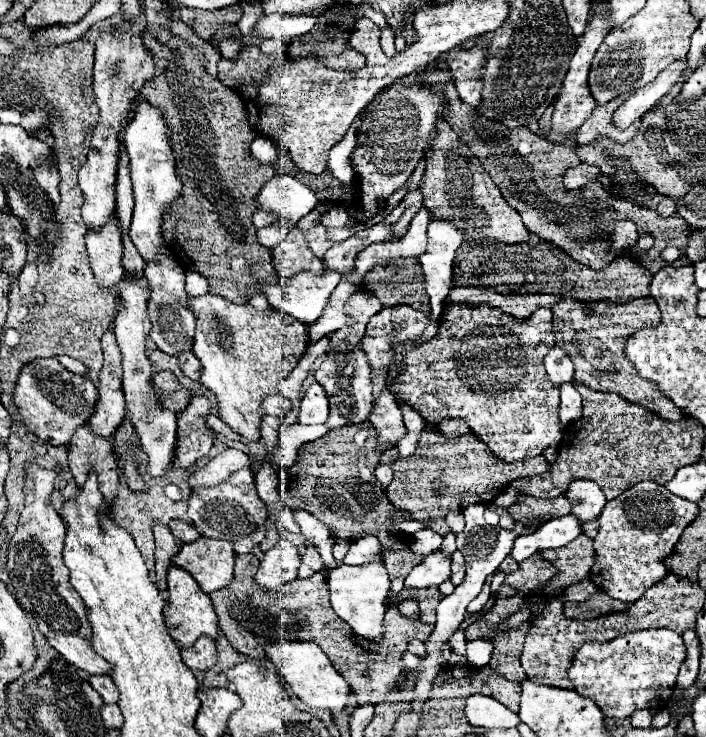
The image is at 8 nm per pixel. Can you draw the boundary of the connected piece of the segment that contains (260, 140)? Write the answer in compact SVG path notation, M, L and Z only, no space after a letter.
M258 136L252 146L250 146L250 152L252 156L258 160L258 162L264 162L264 164L274 164L276 162L276 148L272 144L272 140L264 138L264 136Z

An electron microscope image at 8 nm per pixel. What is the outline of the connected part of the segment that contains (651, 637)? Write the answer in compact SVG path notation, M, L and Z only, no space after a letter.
M640 630L640 632L628 632L618 636L616 640L610 640L606 644L584 644L576 658L574 664L570 666L568 674L576 686L576 692L582 696L592 698L604 712L606 718L612 720L624 720L636 710L650 710L658 712L668 706L668 700L674 692L676 686L676 676L686 658L686 646L682 642L682 636L672 630Z

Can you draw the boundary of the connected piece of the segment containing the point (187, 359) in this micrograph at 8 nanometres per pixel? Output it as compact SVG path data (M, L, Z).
M186 352L178 356L180 362L180 370L190 378L190 380L200 380L200 360L196 360L194 352Z

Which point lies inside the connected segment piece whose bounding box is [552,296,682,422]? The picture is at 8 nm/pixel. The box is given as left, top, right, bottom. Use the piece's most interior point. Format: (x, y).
(595, 343)

